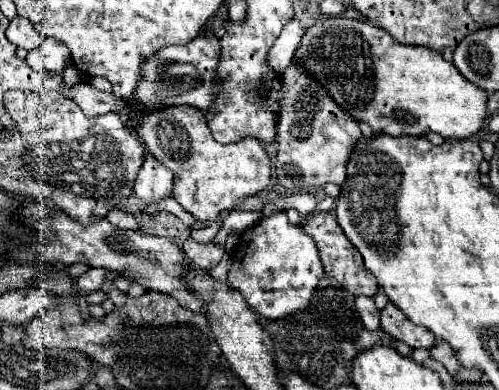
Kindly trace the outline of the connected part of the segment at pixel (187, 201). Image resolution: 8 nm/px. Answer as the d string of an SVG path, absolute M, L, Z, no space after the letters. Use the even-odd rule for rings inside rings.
M175 106L169 110L161 110L161 112L149 112L149 114L141 114L141 122L135 126L143 144L147 146L147 150L159 160L163 162L175 176L173 180L173 198L189 212L193 214L197 220L201 222L215 222L223 212L233 212L237 210L239 202L255 196L259 192L263 192L269 186L271 180L271 160L265 152L265 148L249 138L249 140L241 140L233 146L221 146L219 142L213 140L211 130L205 122L205 114L193 106Z

